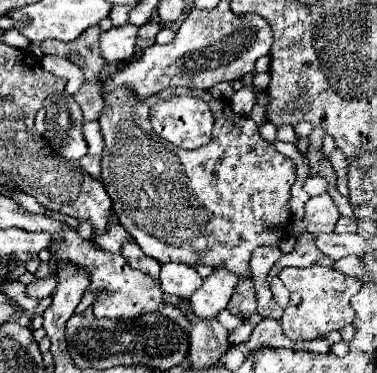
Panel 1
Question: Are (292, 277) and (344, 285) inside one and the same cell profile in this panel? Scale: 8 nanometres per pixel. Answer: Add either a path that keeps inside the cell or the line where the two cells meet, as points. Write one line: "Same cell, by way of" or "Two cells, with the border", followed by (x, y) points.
Same cell, by way of (317, 282)

